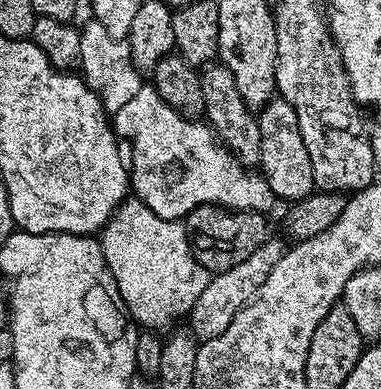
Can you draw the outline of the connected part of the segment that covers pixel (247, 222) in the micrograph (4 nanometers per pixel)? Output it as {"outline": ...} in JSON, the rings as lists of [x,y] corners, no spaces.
{"outline":[[[197,205],[184,219],[186,234],[198,260],[211,275],[223,273],[236,263],[244,263],[268,239],[267,218],[244,209],[223,209],[217,205]]]}

